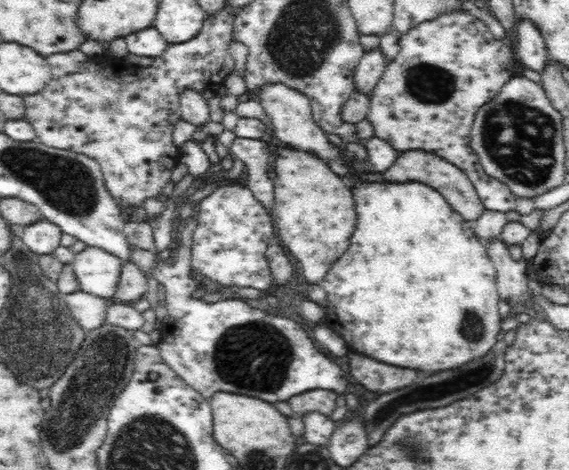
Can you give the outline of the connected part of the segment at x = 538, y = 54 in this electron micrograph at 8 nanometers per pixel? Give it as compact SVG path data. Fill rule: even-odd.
M532 18L516 19L516 55L514 56L526 68L541 74L550 62L545 38Z

